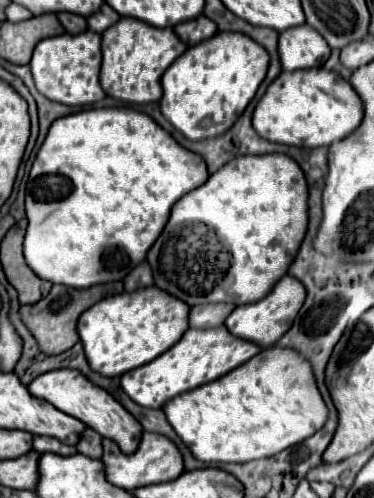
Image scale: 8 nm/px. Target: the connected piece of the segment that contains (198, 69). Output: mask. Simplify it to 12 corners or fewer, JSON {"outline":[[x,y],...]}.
{"outline":[[216,33],[162,75],[162,115],[190,141],[226,133],[268,53]]}

